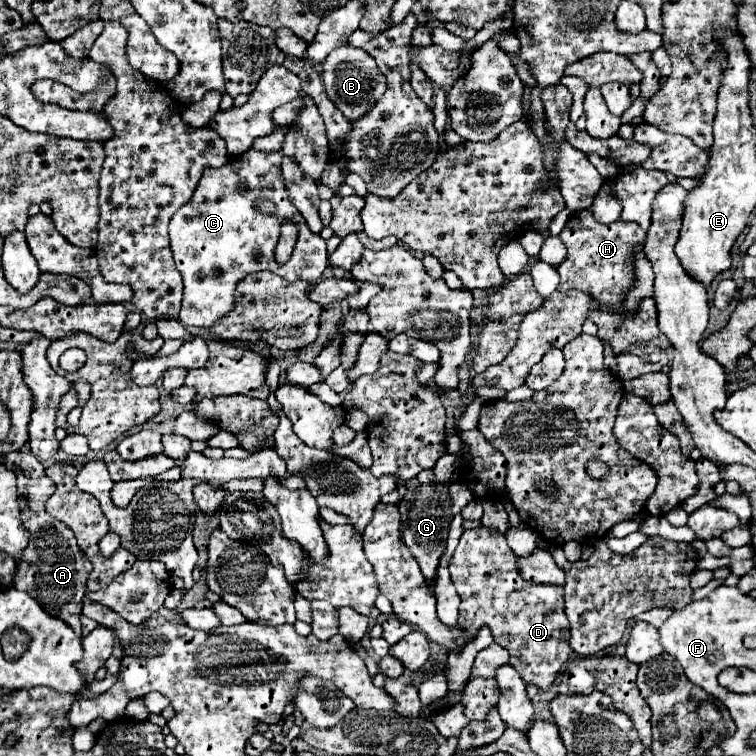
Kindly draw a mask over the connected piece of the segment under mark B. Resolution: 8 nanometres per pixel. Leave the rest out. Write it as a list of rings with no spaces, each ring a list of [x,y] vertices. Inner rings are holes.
[[[340,46],[328,54],[326,62],[322,62],[322,80],[326,84],[328,98],[350,122],[370,112],[386,90],[384,76],[378,72],[374,58],[370,58],[364,50],[352,46]]]

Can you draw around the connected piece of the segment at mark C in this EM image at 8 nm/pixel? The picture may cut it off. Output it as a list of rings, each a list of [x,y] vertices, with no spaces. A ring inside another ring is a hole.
[[[306,96],[306,108],[300,112],[300,118],[308,120],[308,122],[302,122],[302,130],[306,130],[306,134],[298,132],[296,128],[290,128],[278,152],[248,150],[242,156],[230,158],[228,164],[220,168],[206,168],[190,202],[184,204],[172,216],[170,248],[174,254],[176,266],[184,278],[184,300],[178,316],[184,326],[208,328],[216,320],[224,318],[226,312],[232,312],[236,284],[252,272],[278,270],[278,276],[282,276],[288,282],[308,280],[312,284],[318,282],[320,276],[324,274],[328,264],[326,242],[322,240],[322,236],[314,234],[306,226],[306,220],[302,218],[302,214],[298,214],[298,210],[290,202],[282,182],[282,170],[280,170],[282,158],[292,156],[292,158],[298,158],[298,166],[310,178],[318,180],[326,168],[326,162],[330,160],[330,148],[328,148],[322,116],[318,114],[318,108],[308,96]],[[260,198],[274,200],[278,206],[278,214],[264,216],[256,212],[254,204]],[[282,218],[290,218],[300,230],[294,254],[284,266],[280,266],[274,260],[274,248],[278,244]],[[258,250],[262,250],[260,262],[256,260]],[[210,290],[218,290],[218,298],[214,298],[214,292]]]

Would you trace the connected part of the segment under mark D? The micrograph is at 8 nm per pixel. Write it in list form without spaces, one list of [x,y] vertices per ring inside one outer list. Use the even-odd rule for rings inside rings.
[[[486,526],[474,528],[474,530],[464,530],[460,536],[460,542],[448,562],[450,578],[452,584],[456,586],[458,596],[462,598],[460,602],[460,618],[458,624],[462,630],[466,630],[468,638],[476,638],[482,626],[488,626],[492,632],[492,638],[496,644],[506,648],[510,652],[510,664],[514,670],[518,670],[520,678],[526,684],[536,684],[540,690],[548,690],[556,676],[562,672],[562,666],[574,656],[568,638],[570,638],[570,628],[568,628],[568,618],[564,614],[564,588],[562,586],[546,586],[546,584],[532,584],[526,582],[520,576],[520,570],[516,566],[516,554],[508,548],[506,538]]]

